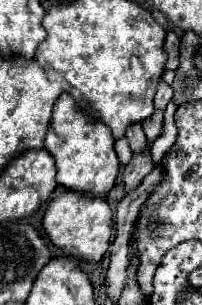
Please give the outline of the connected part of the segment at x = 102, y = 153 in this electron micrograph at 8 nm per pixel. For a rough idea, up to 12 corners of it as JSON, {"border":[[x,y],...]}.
{"border":[[68,93],[44,149],[58,183],[106,199],[120,163],[112,133]]}

